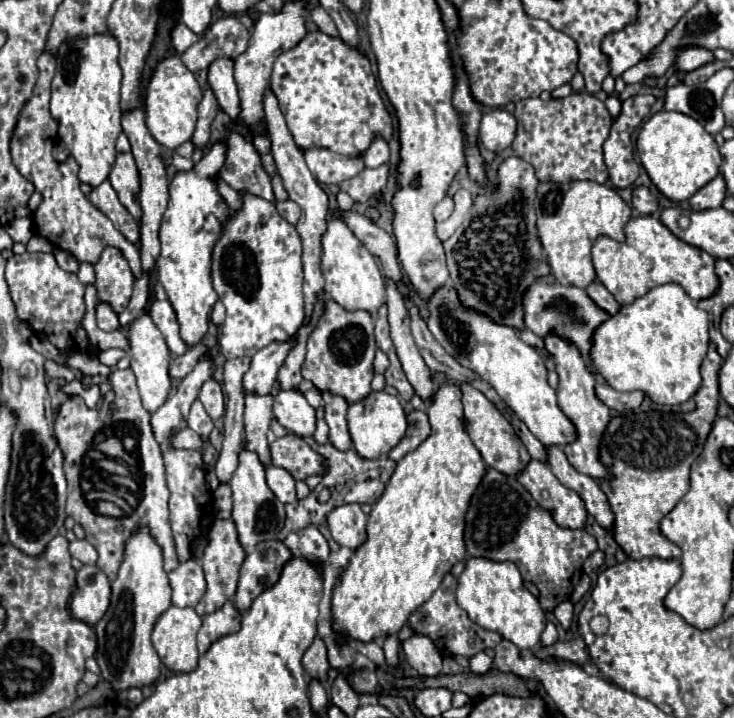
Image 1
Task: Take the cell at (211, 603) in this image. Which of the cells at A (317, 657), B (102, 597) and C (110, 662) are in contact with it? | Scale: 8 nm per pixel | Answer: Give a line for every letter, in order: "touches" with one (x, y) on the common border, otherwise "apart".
A: apart
B: apart
C: apart

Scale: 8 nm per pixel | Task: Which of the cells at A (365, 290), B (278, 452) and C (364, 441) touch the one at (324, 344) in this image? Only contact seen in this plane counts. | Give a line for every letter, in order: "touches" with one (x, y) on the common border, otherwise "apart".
A: touches (346, 308)
B: apart
C: touches (361, 399)

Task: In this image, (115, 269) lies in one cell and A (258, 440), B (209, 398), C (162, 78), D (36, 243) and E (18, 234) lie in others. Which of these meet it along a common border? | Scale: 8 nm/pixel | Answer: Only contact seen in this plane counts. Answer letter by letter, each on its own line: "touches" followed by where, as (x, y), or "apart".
A: apart
B: apart
C: apart
D: apart
E: apart

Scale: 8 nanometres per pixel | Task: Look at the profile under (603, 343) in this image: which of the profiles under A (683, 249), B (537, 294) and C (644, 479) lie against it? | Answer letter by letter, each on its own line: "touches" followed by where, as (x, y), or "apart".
A: touches (658, 286)
B: touches (591, 337)
C: touches (699, 371)

